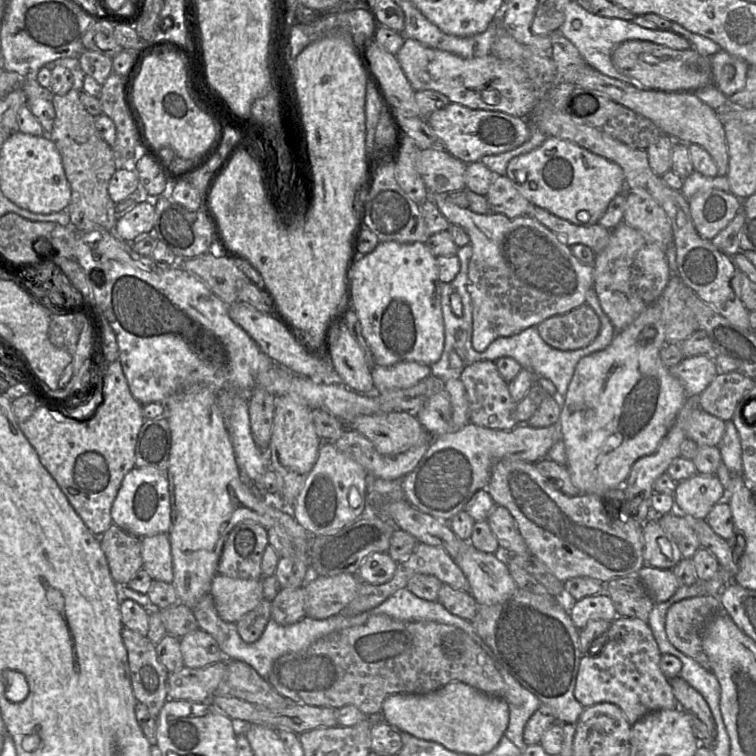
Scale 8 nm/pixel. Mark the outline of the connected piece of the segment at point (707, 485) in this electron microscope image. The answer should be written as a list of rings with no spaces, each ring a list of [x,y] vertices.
[[[695,473],[678,482],[673,495],[676,511],[706,519],[712,507],[725,499],[725,490],[716,475]]]

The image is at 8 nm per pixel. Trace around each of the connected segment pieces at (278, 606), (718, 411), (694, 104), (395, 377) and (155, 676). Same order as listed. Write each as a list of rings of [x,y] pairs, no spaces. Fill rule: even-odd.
[[[304,586],[281,589],[271,602],[271,618],[283,626],[292,625],[306,616]]]
[[[740,371],[718,373],[697,397],[698,406],[723,420],[732,420],[740,399],[754,386],[754,380]]]
[[[590,65],[579,69],[575,85],[599,92],[612,101],[650,119],[664,134],[677,142],[693,143],[703,147],[716,163],[718,175],[726,176],[728,147],[723,124],[717,111],[702,102],[692,91],[666,92],[637,87],[603,75]]]
[[[415,361],[399,362],[392,366],[375,364],[371,374],[375,393],[410,388],[432,375],[430,366]]]
[[[122,627],[121,637],[127,650],[134,696],[137,702],[145,704],[151,715],[157,718],[169,699],[169,673],[158,659],[156,645],[147,636]]]

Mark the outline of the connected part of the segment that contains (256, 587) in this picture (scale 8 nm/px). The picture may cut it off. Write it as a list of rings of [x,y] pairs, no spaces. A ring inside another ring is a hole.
[[[217,573],[210,594],[222,620],[237,623],[255,609],[263,596],[262,579],[237,579]]]

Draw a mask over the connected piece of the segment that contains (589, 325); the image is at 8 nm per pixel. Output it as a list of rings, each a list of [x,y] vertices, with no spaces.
[[[584,303],[564,314],[554,315],[537,325],[542,339],[551,347],[571,351],[588,346],[598,335],[600,320]]]

